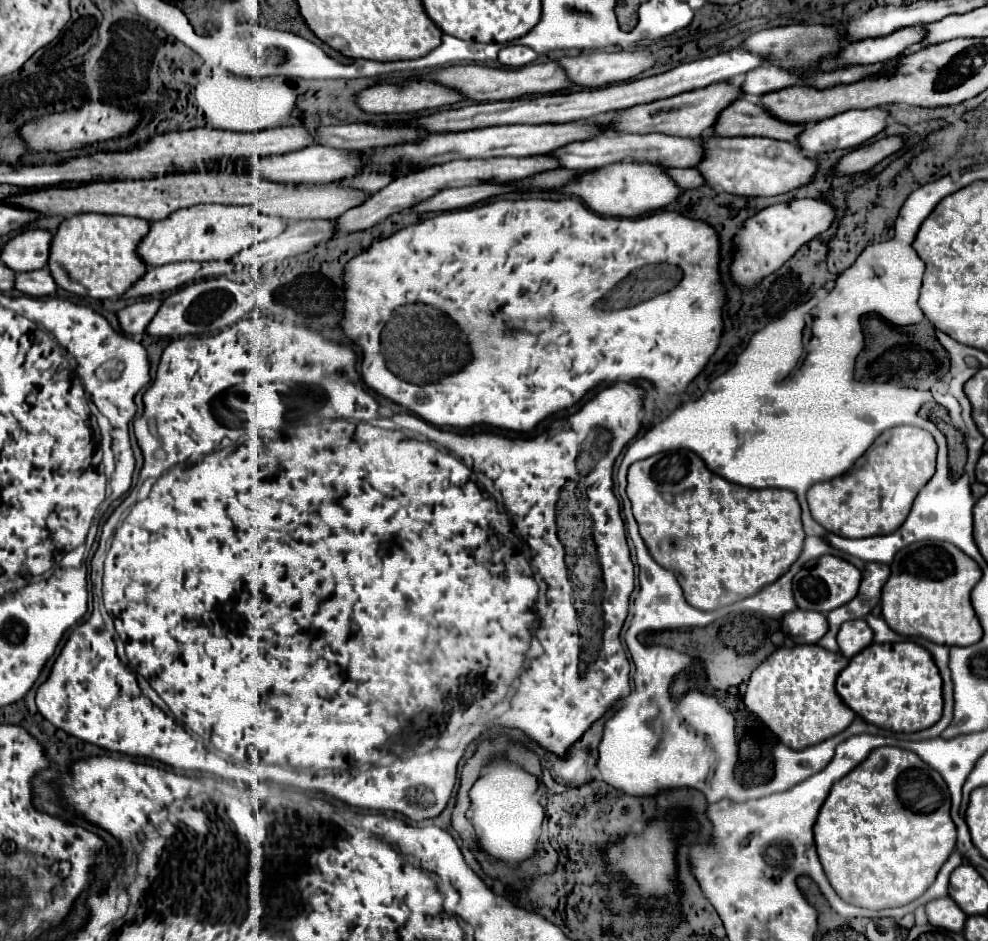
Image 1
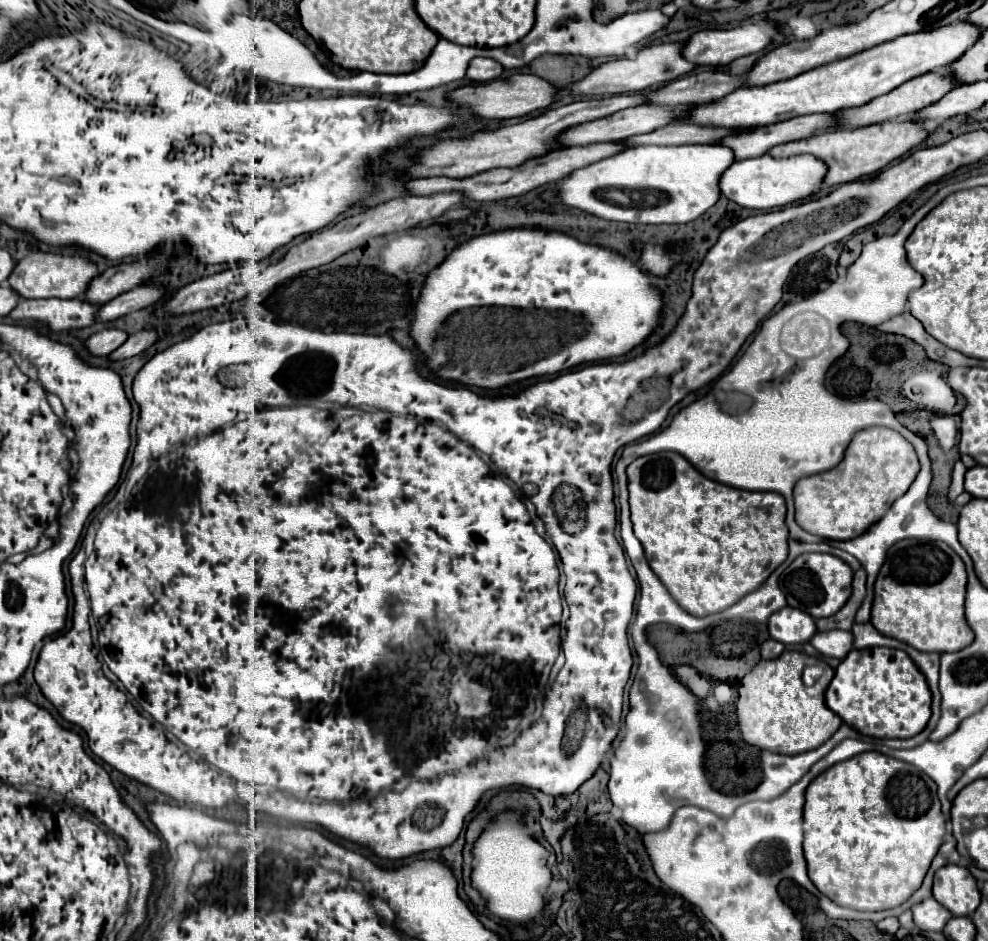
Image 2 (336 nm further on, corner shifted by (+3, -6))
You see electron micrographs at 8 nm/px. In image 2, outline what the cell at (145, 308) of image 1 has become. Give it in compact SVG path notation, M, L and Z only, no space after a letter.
M108 328L102 332L96 332L88 338L86 346L92 354L96 356L108 356L112 354L116 348L120 348L120 344L126 340L126 332L116 330L116 328Z

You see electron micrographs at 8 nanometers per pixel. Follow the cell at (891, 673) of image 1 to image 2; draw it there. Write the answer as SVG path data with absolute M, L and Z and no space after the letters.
M850 650L826 690L826 704L846 724L872 738L912 738L930 720L930 688L918 666L902 650Z

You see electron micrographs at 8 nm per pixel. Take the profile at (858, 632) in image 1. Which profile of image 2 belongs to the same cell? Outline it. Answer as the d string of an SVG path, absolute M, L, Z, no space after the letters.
M830 630L830 632L818 632L810 644L822 654L822 656L832 656L832 658L844 658L852 646L854 646L854 636L852 632L842 632L842 630Z

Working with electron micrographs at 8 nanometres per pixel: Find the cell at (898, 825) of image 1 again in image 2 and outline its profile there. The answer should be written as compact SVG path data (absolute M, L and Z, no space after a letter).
M862 752L850 760L834 764L830 770L822 772L806 790L806 804L804 804L804 856L808 862L808 876L816 884L820 892L824 892L834 904L852 908L852 910L864 910L864 912L878 912L878 910L888 910L904 904L914 890L922 886L922 880L938 854L940 846L944 844L946 838L946 818L942 816L940 810L940 800L936 796L936 784L926 776L922 770L914 768L912 764L906 764L902 760L884 756L880 752Z

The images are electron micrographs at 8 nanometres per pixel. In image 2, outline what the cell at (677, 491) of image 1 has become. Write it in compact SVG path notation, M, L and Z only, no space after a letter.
M678 452L642 456L628 466L628 490L634 536L640 540L654 574L672 598L692 616L710 616L758 590L788 556L786 502L778 492L750 492L730 488L702 476Z

